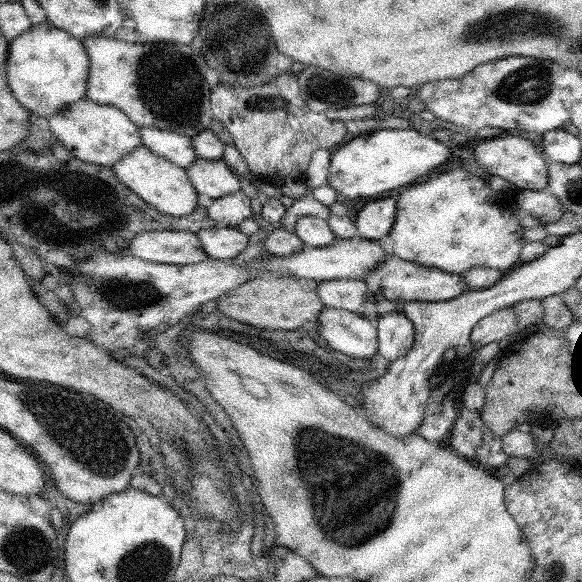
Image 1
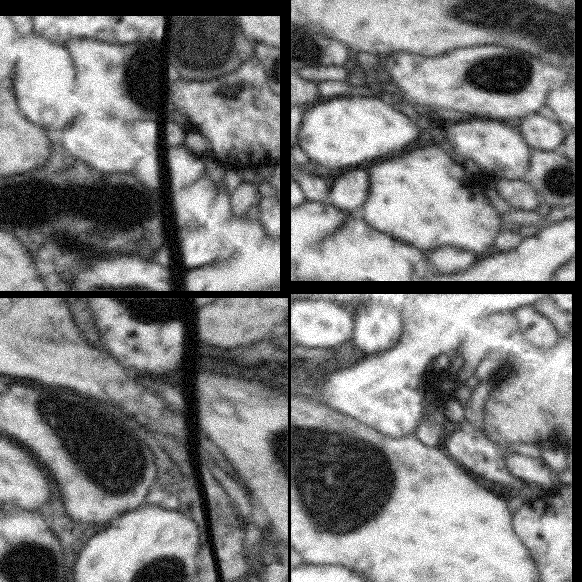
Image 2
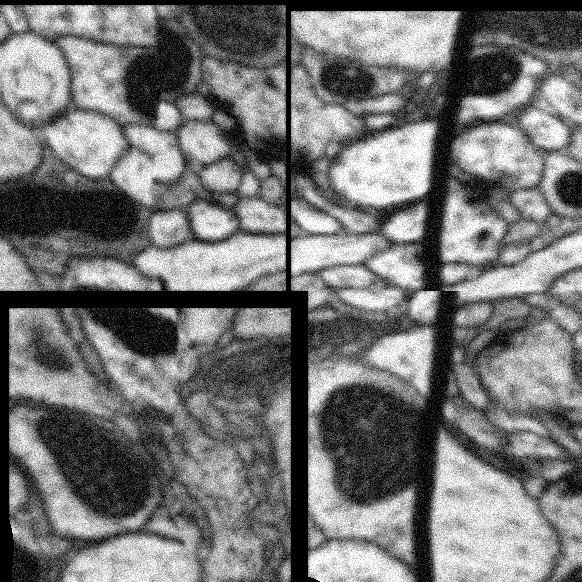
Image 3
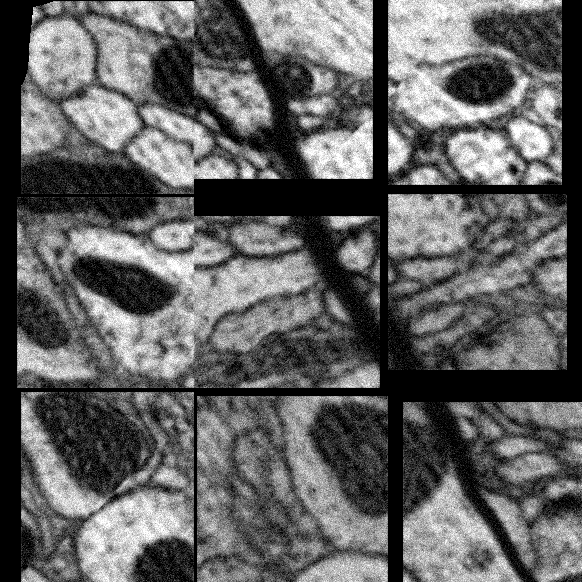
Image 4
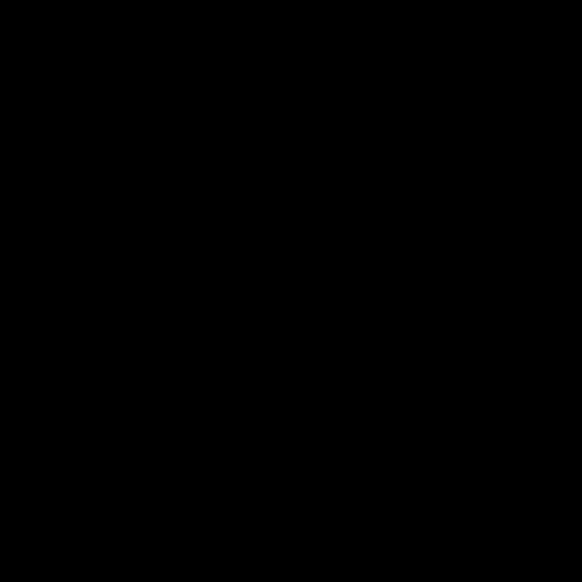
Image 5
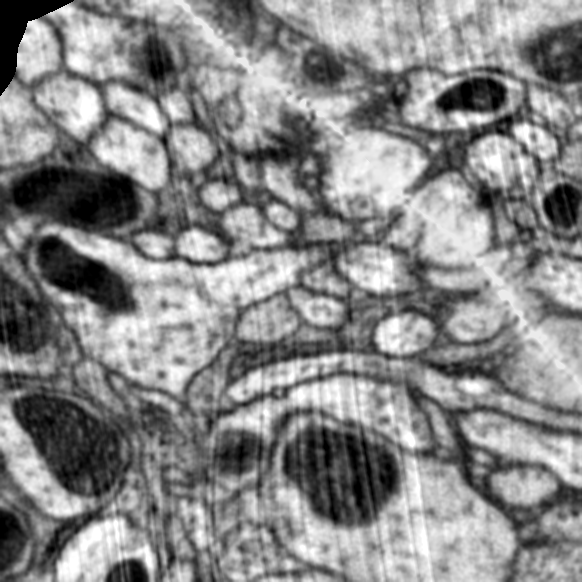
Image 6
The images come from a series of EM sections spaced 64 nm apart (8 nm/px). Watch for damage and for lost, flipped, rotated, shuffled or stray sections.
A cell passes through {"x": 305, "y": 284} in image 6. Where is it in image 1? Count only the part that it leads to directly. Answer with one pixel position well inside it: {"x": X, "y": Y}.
{"x": 355, "y": 296}

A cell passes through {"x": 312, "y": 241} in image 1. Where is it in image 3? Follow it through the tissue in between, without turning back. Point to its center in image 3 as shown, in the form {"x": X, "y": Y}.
{"x": 311, "y": 220}

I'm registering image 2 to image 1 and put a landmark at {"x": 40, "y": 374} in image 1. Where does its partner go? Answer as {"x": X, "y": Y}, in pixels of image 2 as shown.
{"x": 65, "y": 381}

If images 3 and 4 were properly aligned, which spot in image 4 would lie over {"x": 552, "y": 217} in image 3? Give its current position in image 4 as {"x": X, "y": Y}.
{"x": 534, "y": 212}

